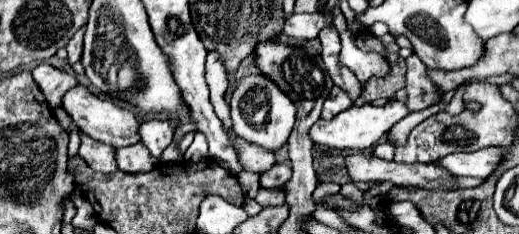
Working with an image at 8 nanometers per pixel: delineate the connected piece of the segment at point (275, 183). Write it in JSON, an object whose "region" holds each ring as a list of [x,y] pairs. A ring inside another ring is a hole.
{"region":[[[276,163],[270,171],[260,175],[260,183],[266,185],[268,189],[274,189],[274,187],[282,187],[288,181],[288,177],[292,177],[290,165],[278,165]]]}

